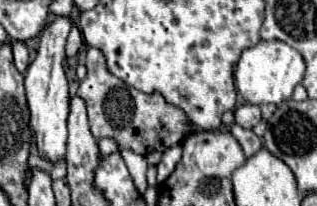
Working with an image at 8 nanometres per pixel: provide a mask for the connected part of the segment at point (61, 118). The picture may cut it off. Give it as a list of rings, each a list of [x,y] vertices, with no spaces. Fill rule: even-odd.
[[[57,17],[53,23],[45,27],[41,33],[39,49],[35,61],[27,67],[25,73],[25,95],[27,95],[27,107],[29,107],[29,127],[33,131],[37,151],[41,159],[51,161],[57,165],[61,159],[65,159],[65,143],[67,143],[67,115],[69,115],[69,87],[67,77],[63,69],[65,59],[65,39],[69,35],[69,19]],[[65,23],[65,29],[63,29]]]

